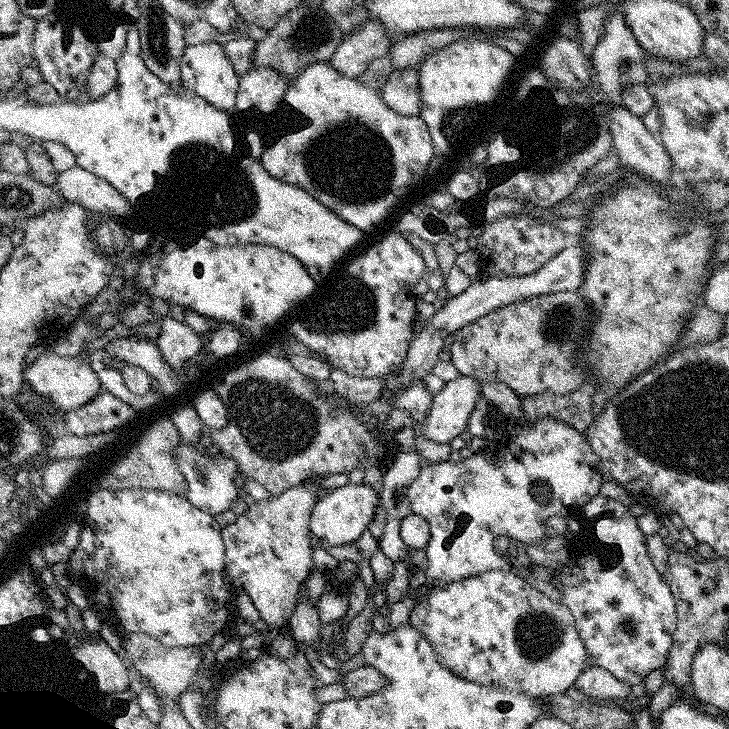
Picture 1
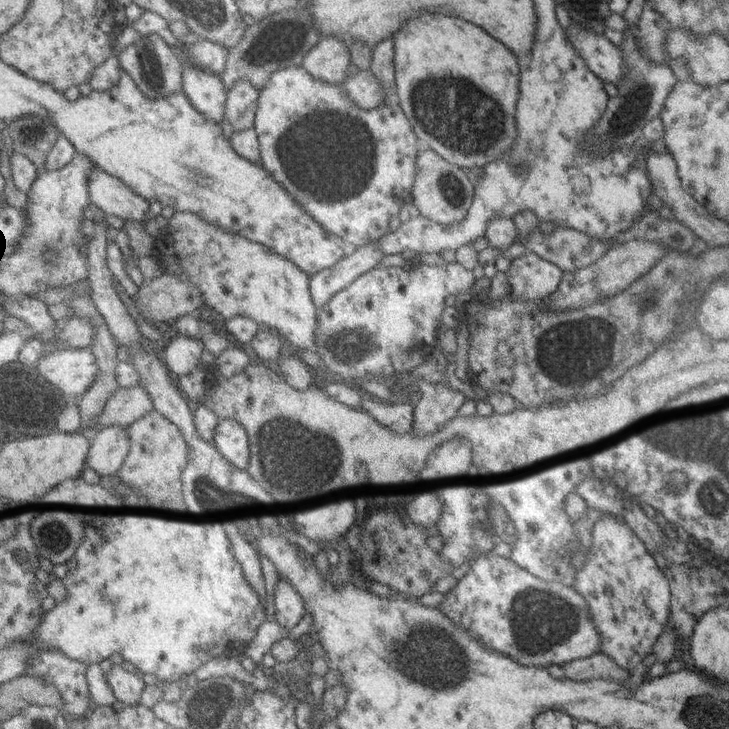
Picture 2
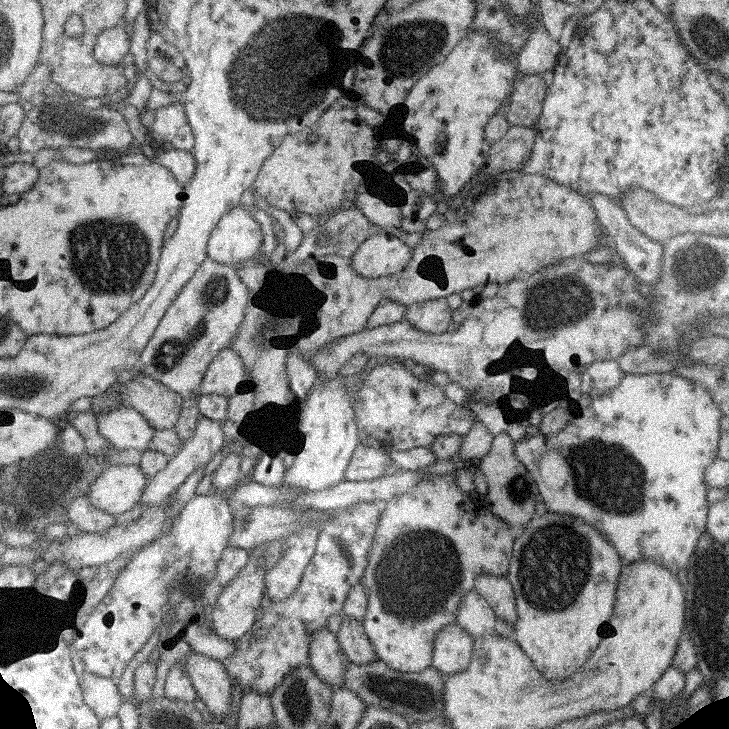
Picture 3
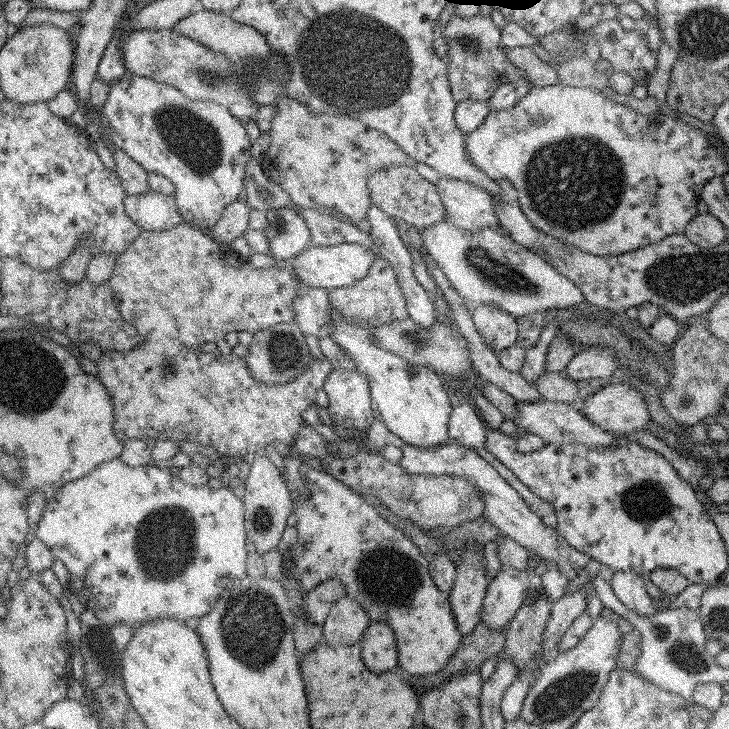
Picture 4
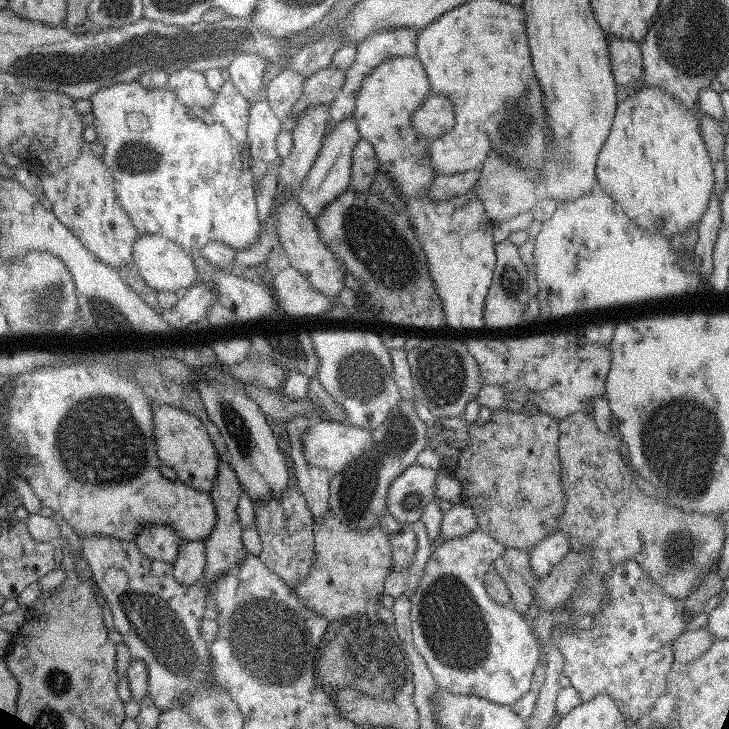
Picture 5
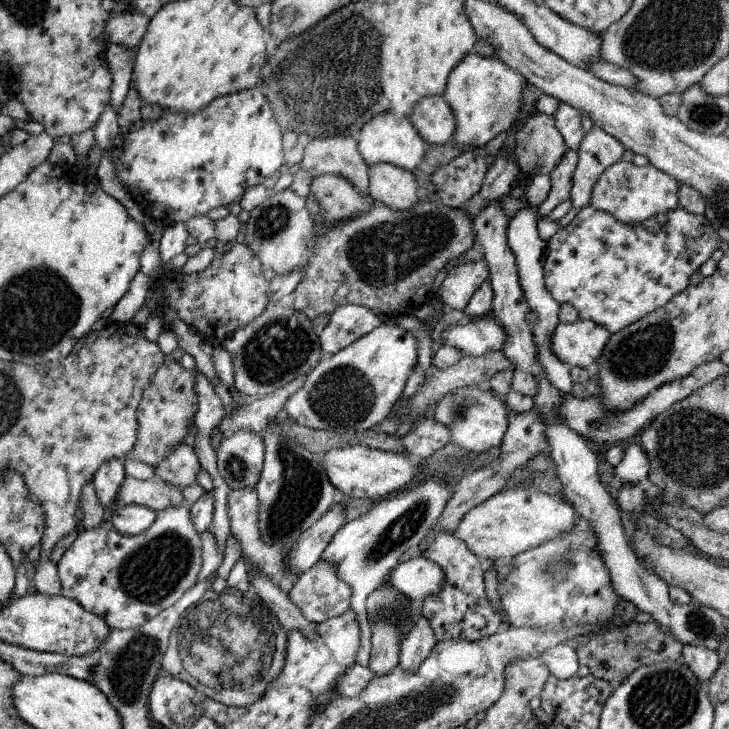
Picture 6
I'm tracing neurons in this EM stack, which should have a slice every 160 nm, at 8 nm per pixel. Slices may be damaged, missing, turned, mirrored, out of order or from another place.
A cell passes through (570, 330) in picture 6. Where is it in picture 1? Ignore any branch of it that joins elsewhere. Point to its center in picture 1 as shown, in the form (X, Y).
(69, 383)

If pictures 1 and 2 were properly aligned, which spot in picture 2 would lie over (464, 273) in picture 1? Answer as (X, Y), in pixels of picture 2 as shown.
(481, 302)

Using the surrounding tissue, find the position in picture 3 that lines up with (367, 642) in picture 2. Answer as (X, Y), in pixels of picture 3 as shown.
(242, 104)

